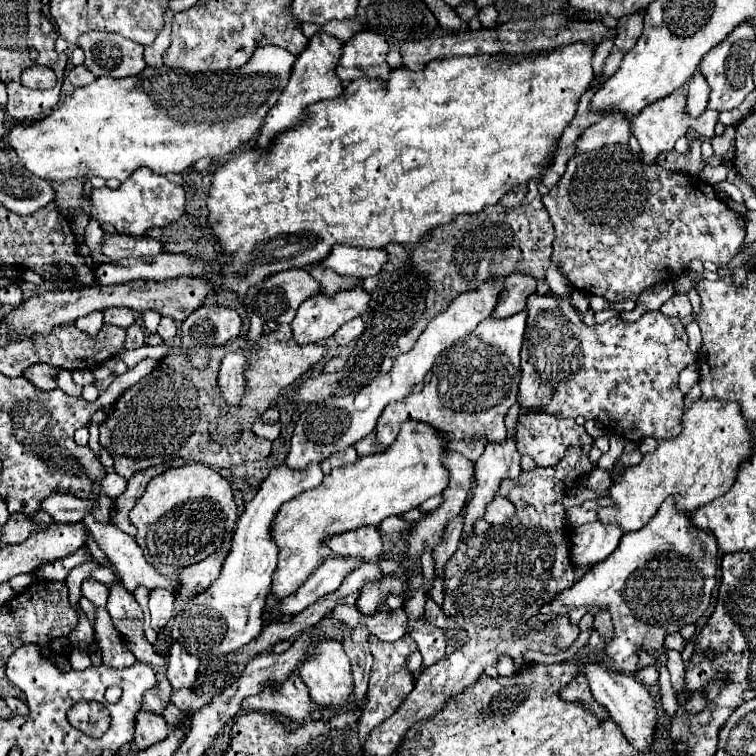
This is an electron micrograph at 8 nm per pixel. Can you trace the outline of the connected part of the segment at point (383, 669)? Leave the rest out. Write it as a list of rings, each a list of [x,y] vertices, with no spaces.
[[[405,634],[403,638],[395,642],[381,642],[379,638],[371,636],[369,644],[371,644],[371,654],[373,654],[373,668],[371,668],[371,680],[369,680],[369,690],[367,690],[367,706],[363,710],[363,716],[359,718],[359,740],[363,740],[363,736],[367,736],[387,716],[391,716],[399,708],[399,704],[407,698],[407,694],[411,692],[411,686],[415,684],[413,676],[405,668],[407,656],[417,650],[417,644],[411,636]]]

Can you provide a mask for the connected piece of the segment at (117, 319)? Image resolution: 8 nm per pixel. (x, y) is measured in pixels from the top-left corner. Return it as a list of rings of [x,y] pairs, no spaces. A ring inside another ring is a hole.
[[[113,306],[113,308],[103,310],[103,320],[105,320],[105,324],[113,324],[113,326],[119,326],[119,328],[129,328],[135,322],[135,316],[133,316],[131,310],[127,310],[123,306]]]

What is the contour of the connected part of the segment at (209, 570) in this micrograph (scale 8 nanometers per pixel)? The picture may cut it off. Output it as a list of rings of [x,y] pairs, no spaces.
[[[229,534],[225,538],[222,548],[215,552],[211,558],[181,570],[179,588],[175,592],[179,598],[193,598],[193,594],[199,594],[207,586],[211,586],[211,582],[217,578],[217,574],[220,574],[223,562],[231,548],[232,538],[233,534]]]

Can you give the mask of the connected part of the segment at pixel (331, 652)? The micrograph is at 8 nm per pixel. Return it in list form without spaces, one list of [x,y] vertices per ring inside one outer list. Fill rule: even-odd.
[[[323,638],[315,644],[315,650],[311,650],[309,658],[301,664],[299,674],[309,690],[309,696],[315,704],[321,708],[335,708],[335,710],[345,710],[349,706],[349,696],[353,694],[353,676],[351,676],[351,666],[349,658],[343,652],[341,642]]]

